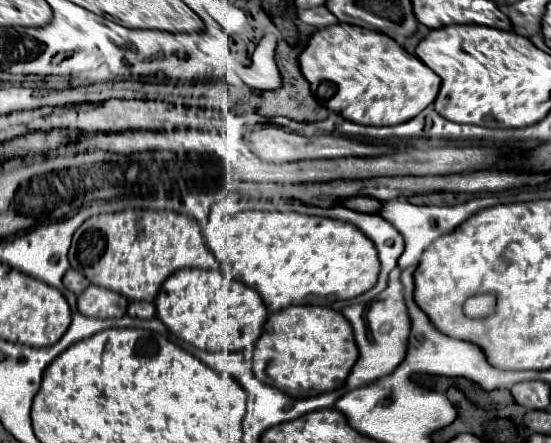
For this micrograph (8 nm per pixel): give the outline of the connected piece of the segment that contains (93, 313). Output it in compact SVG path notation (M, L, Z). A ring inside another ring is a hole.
M89 285L87 291L79 295L79 313L87 317L99 317L99 319L111 319L111 317L123 317L127 311L129 301L109 289Z

